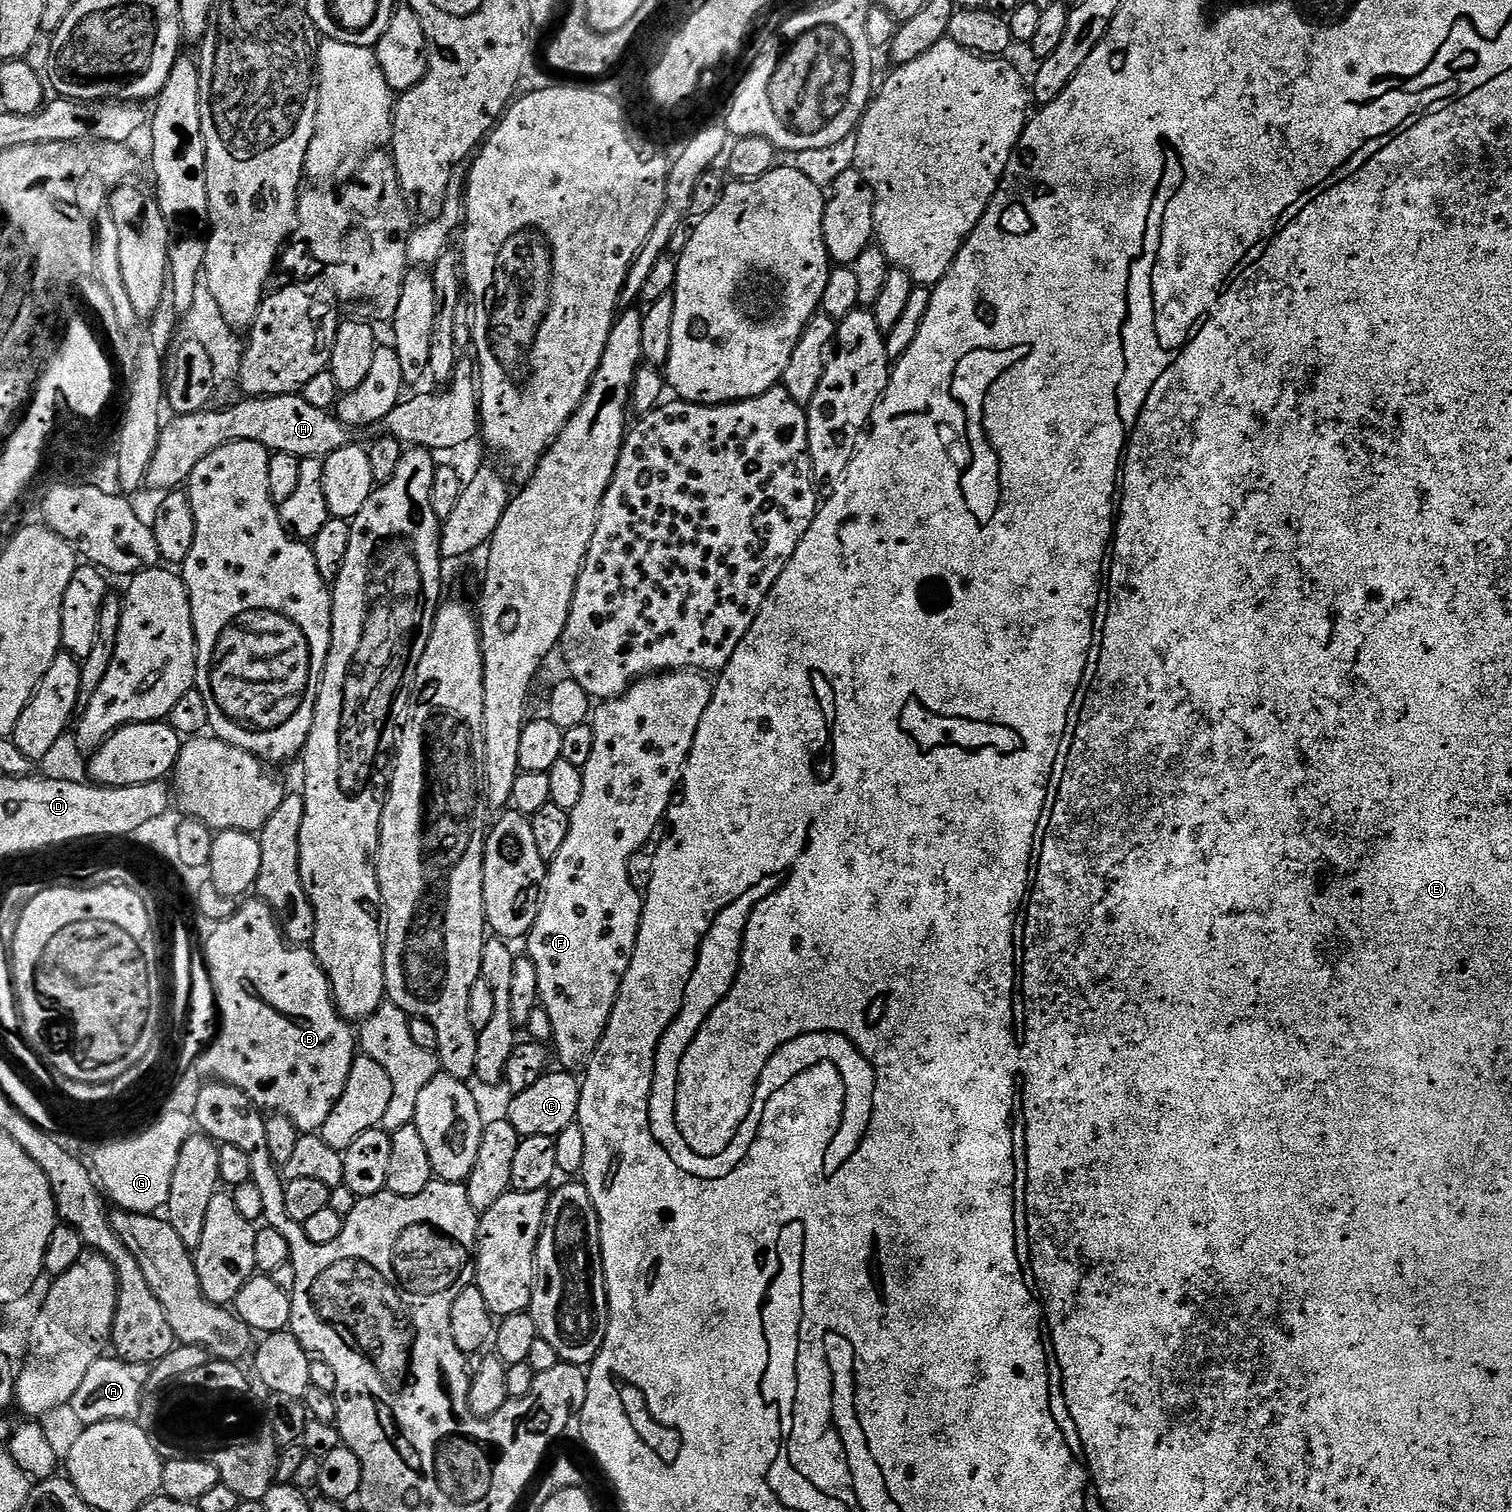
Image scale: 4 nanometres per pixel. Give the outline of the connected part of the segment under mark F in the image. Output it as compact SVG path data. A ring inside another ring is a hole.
M685 670L683 672L665 672L663 674L653 674L645 676L631 684L623 696L615 700L605 700L595 709L590 723L594 730L594 754L590 754L590 762L586 762L583 768L584 781L582 782L582 798L578 806L574 806L571 812L572 825L570 834L566 834L566 843L562 850L550 862L548 878L542 889L542 899L540 902L540 913L534 922L534 926L526 937L526 955L534 962L538 970L538 990L540 991L540 1004L550 1014L550 1026L552 1027L551 1043L556 1044L554 1056L561 1060L563 1067L568 1070L583 1069L592 1055L596 1053L596 1048L600 1044L601 1038L608 1025L610 1014L616 1005L616 999L620 993L620 987L624 981L626 970L630 970L630 962L634 958L634 950L638 942L638 930L640 929L640 919L644 909L644 896L632 885L632 876L628 873L628 863L632 860L632 855L651 838L656 832L656 827L668 815L668 809L677 795L682 784L684 766L688 762L688 755L694 742L694 734L698 734L698 722L702 722L702 714L706 714L706 706L710 706L712 701L712 690L714 684L705 673L695 670Z

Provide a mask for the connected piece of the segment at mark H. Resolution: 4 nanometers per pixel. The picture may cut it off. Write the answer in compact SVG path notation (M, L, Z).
M303 395L243 398L230 409L191 412L176 416L160 430L158 446L148 467L148 488L176 490L187 485L190 474L202 458L234 442L258 442L269 453L294 454L301 460L329 456L350 442L350 430L327 408L310 406Z

